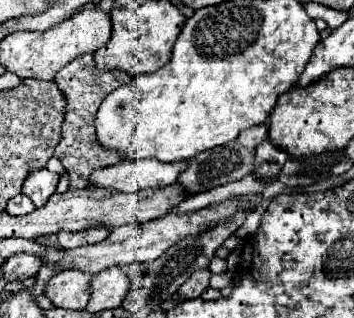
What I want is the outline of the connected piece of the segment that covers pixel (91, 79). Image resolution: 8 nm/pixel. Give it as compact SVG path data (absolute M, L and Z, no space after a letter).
M86 53L82 57L76 57L74 61L70 61L66 67L62 67L54 81L58 85L58 89L64 93L66 97L66 119L62 125L62 141L58 143L54 157L58 157L64 165L64 169L70 175L70 189L82 189L90 185L90 177L96 169L102 167L110 167L120 163L124 157L118 151L110 151L104 149L102 145L98 145L96 139L96 129L94 129L94 121L96 121L96 111L100 107L100 103L104 101L104 97L118 89L120 85L128 83L132 77L126 71L120 69L112 69L112 71L100 71L94 63L94 53Z

